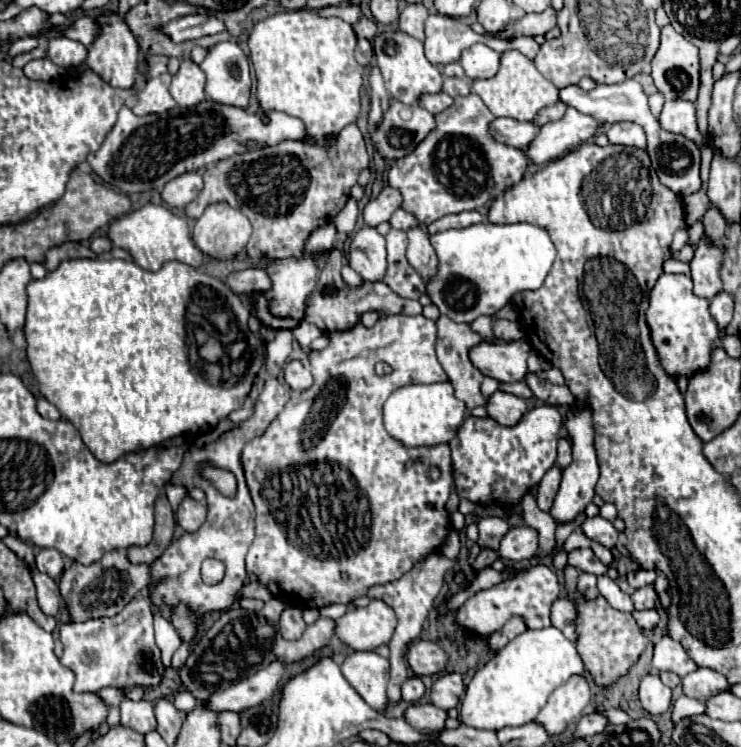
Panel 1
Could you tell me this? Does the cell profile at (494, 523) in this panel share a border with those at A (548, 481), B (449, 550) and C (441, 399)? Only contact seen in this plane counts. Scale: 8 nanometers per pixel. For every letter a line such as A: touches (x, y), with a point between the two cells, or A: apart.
A: apart
B: apart
C: apart

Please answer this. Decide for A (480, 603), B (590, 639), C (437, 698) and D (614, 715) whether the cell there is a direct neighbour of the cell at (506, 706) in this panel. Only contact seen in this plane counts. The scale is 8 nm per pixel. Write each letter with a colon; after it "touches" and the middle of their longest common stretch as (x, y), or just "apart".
A: touches (539, 628)
B: touches (580, 657)
C: touches (462, 694)
D: apart

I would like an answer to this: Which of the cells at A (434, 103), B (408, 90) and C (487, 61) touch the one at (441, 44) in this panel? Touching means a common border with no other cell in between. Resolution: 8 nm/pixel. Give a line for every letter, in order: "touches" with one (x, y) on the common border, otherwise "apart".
A: apart
B: touches (427, 58)
C: touches (466, 48)

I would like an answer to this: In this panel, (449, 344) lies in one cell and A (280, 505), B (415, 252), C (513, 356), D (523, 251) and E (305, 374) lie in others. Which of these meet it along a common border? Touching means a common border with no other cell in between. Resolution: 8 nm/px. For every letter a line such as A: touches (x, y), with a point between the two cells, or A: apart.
A: touches (436, 354)
B: apart
C: touches (472, 360)
D: touches (454, 320)
E: apart

